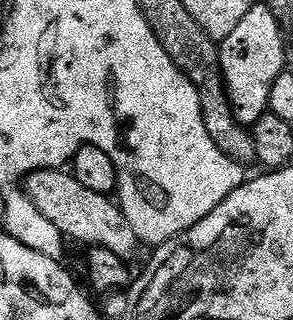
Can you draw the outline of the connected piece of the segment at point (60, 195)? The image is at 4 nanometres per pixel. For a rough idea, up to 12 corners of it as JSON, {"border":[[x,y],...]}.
{"border":[[68,170],[32,171],[23,186],[66,240],[126,261],[135,229],[110,196]]}

